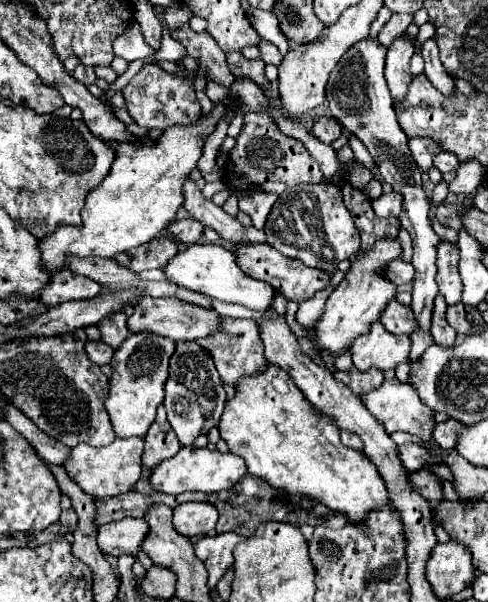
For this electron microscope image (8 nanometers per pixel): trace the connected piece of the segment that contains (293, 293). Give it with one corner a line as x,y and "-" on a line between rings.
240,243
236,249
236,255
240,259
240,267
244,267
244,271
248,271
248,275
262,279
266,283
272,283
284,297
288,297
290,301
302,303
306,299
310,299
316,291
322,291
330,285
332,273
322,271
318,267
306,267
304,263
284,257
280,251
276,251
272,245
268,243

